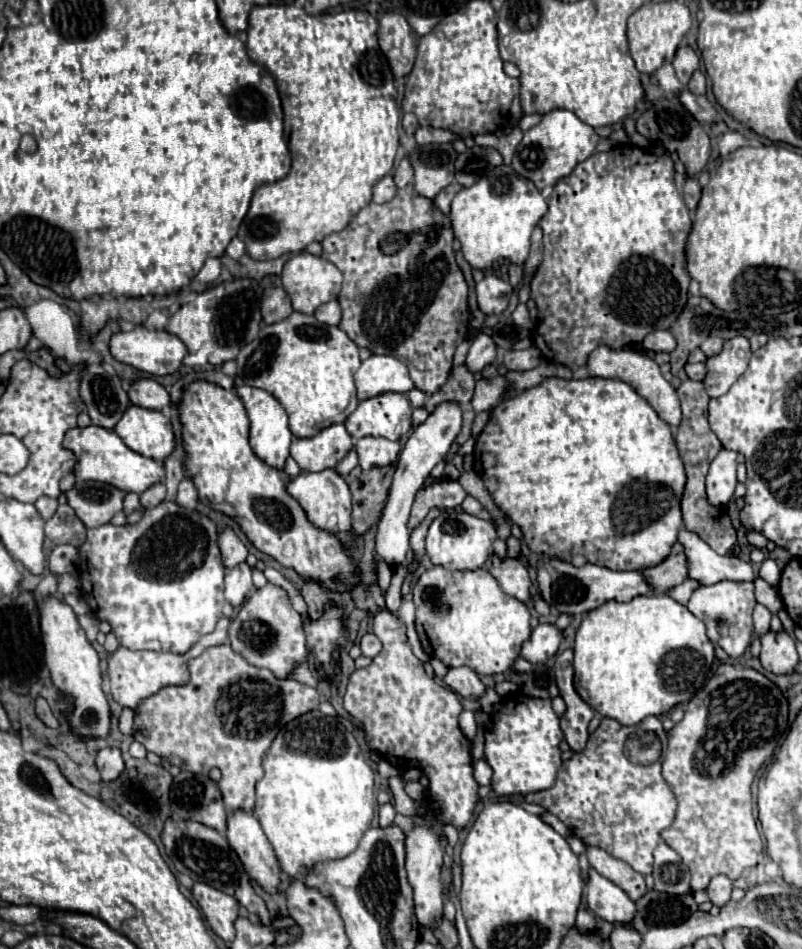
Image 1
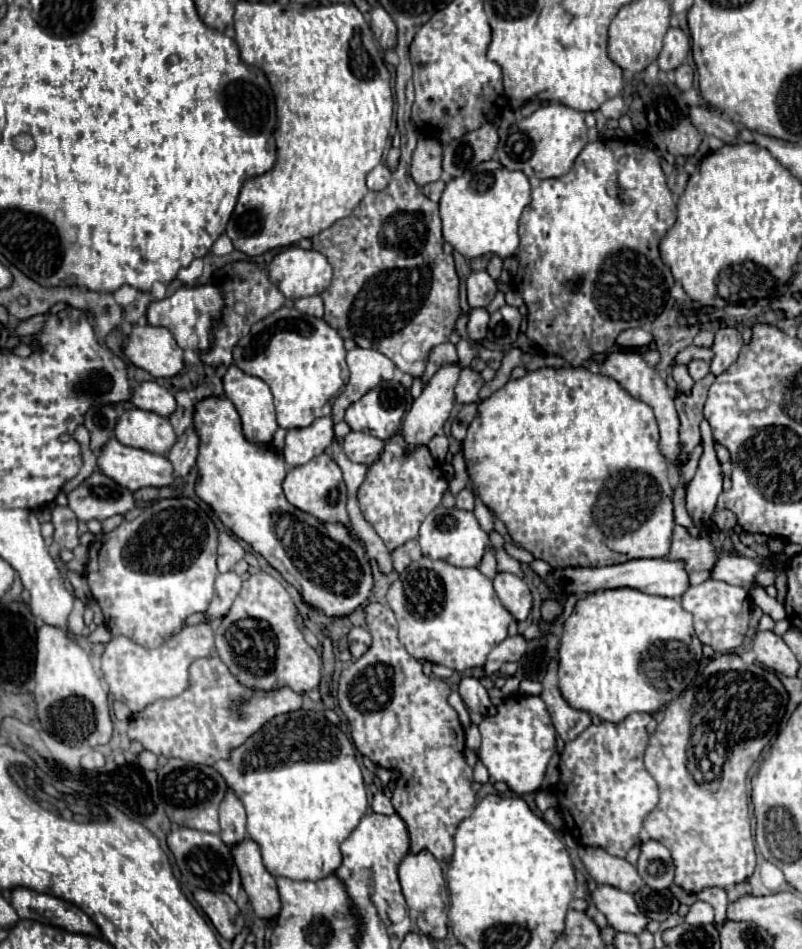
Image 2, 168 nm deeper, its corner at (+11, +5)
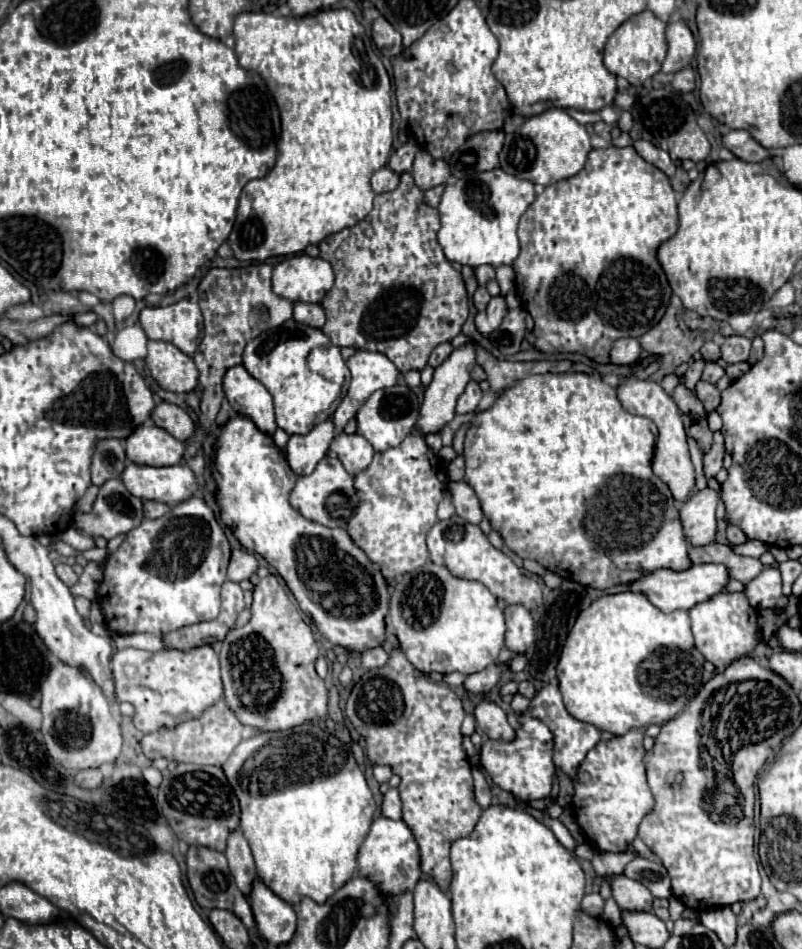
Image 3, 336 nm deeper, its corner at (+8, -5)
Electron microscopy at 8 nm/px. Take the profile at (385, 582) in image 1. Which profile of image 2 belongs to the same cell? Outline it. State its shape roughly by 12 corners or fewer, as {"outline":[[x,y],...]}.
{"outline":[[321,453],[293,467],[287,501],[351,527],[339,465]]}

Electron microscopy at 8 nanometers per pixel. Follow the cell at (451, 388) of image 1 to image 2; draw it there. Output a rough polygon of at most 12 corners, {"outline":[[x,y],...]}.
{"outline":[[441,343],[431,349],[423,383],[443,363],[455,363],[457,351],[453,343]]}

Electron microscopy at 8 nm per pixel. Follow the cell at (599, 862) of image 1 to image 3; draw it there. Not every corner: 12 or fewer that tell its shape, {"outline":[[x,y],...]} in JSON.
{"outline":[[624,873],[606,875],[620,909],[650,911],[654,897]]}

